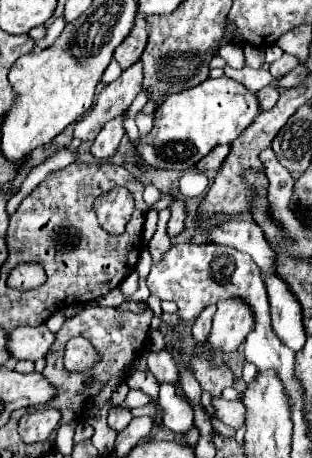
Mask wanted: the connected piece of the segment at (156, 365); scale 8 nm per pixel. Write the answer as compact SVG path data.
M167 350L151 351L147 358L147 365L159 383L175 384L178 370L173 357Z

